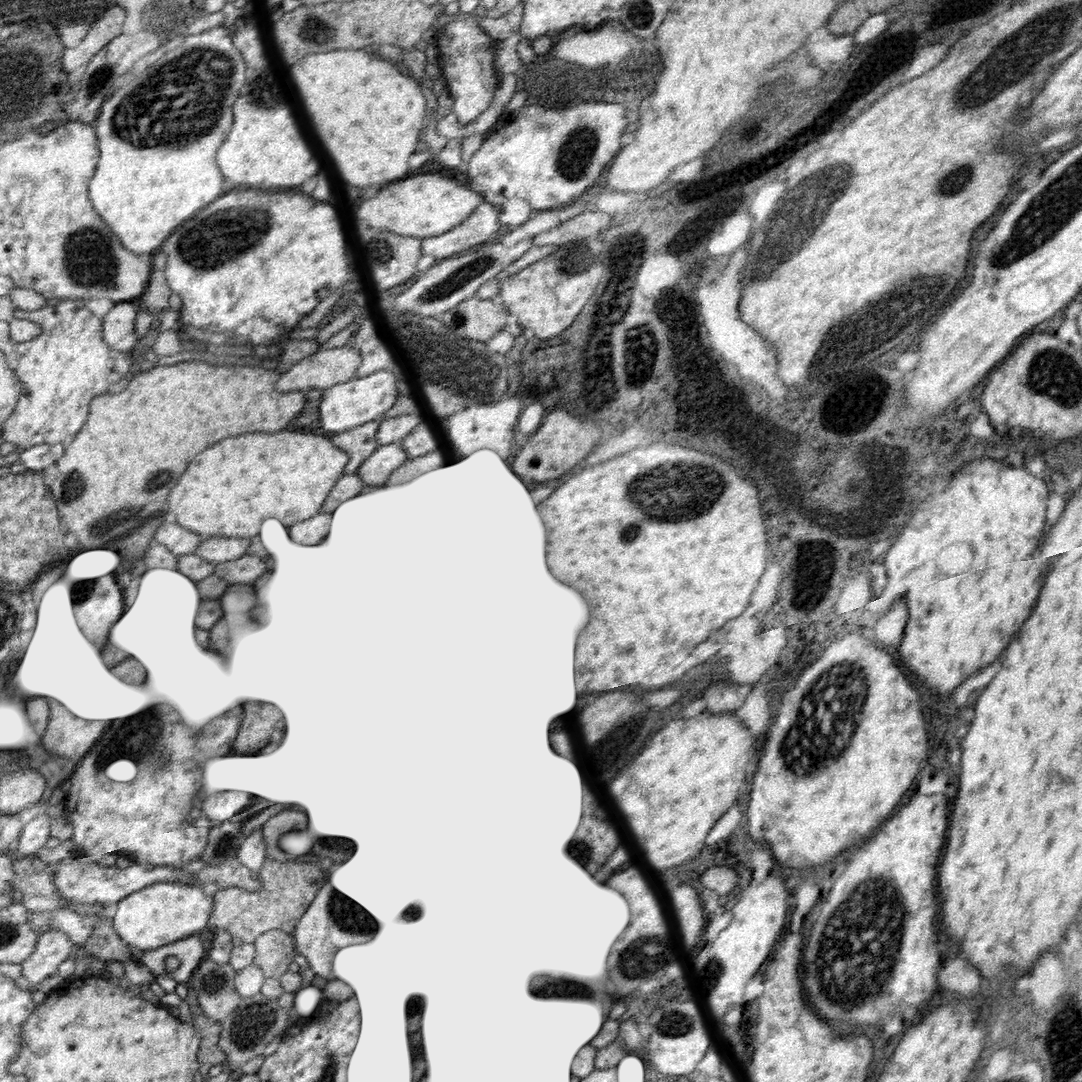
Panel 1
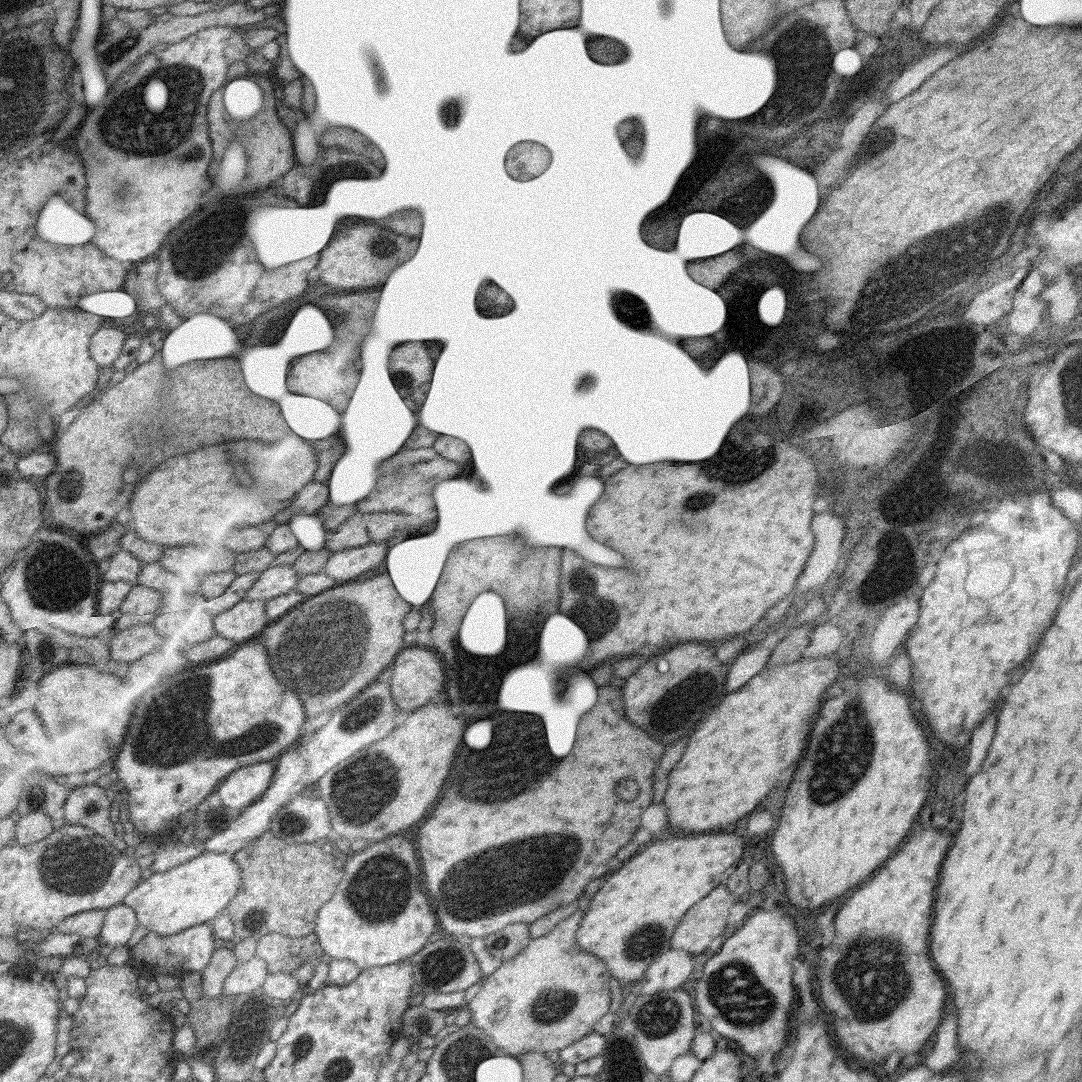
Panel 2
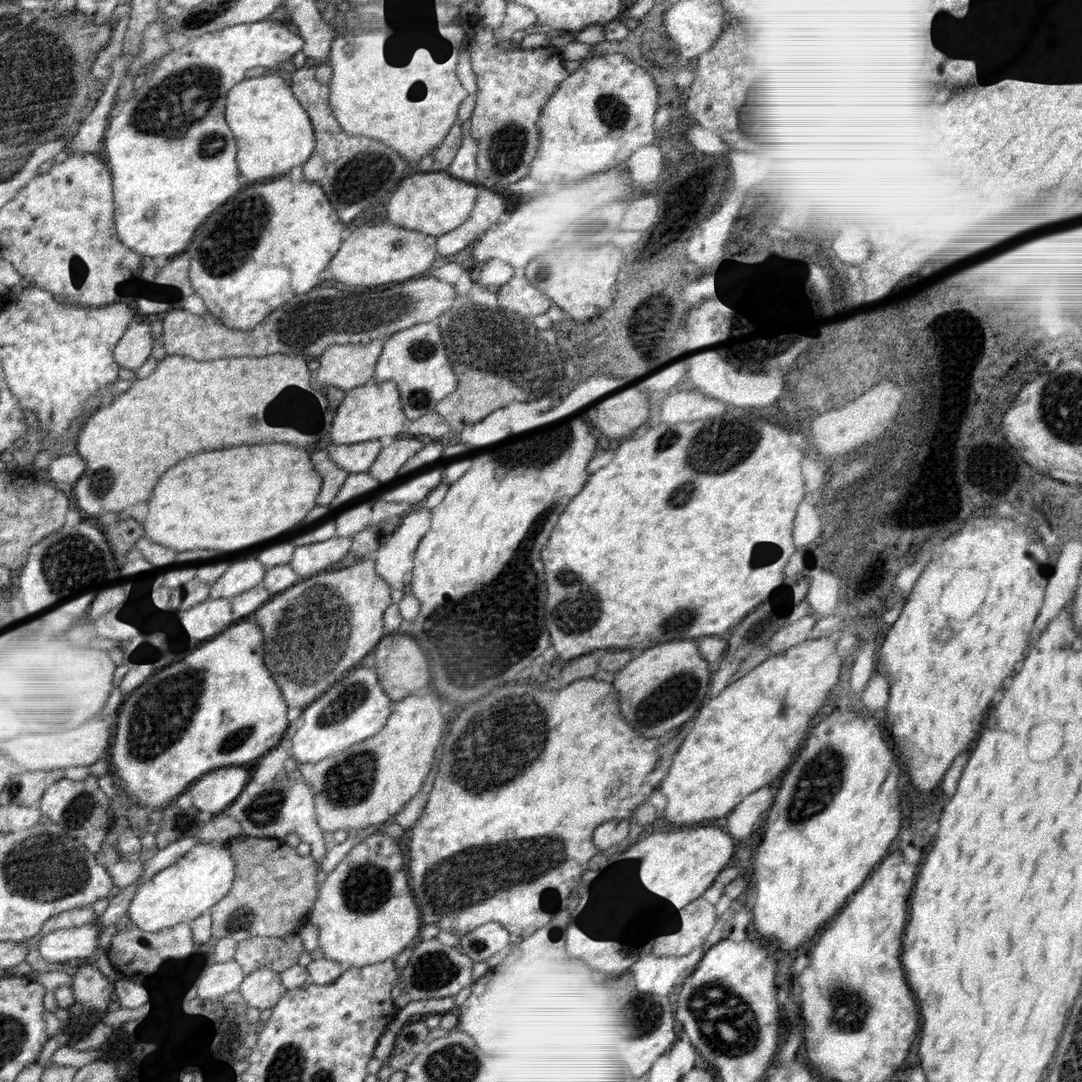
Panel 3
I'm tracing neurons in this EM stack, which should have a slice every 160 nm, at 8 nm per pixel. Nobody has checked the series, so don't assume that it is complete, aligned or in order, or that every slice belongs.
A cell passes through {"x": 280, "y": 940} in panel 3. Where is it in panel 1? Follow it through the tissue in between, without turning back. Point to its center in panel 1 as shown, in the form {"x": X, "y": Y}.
{"x": 274, "y": 953}

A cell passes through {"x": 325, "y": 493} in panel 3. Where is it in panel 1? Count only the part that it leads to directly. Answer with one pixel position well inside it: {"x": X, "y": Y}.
{"x": 360, "y": 442}

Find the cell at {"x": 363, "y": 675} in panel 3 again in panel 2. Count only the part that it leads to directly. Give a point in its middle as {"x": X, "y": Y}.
{"x": 372, "y": 716}

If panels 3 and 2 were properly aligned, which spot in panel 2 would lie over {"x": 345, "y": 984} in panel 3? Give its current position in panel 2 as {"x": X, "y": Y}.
{"x": 367, "y": 978}

